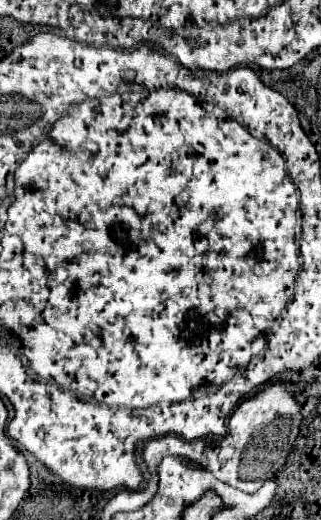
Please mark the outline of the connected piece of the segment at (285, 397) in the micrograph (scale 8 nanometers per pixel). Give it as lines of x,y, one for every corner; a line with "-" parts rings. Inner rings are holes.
278,383
268,385
264,391
252,399
242,401
228,419
228,435
218,441
197,439
186,441
176,435
152,439
144,447
144,461
148,465
148,485
158,485
158,463
166,455
184,455
204,469
208,469
216,479
226,485
236,485
246,493
256,492
266,481
272,479
278,469
286,463
290,449
294,447
296,435
300,431
300,409
296,399

